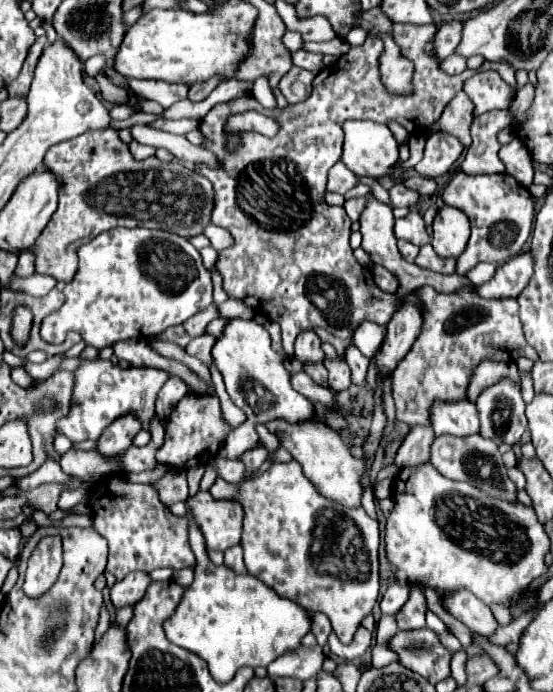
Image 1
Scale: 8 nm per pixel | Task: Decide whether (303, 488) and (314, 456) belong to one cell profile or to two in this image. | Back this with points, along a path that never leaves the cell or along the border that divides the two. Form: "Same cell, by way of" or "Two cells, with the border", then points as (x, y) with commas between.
Two cells, with the border (294, 459), (302, 465), (304, 474), (318, 487), (320, 494), (348, 508), (360, 507), (361, 505)

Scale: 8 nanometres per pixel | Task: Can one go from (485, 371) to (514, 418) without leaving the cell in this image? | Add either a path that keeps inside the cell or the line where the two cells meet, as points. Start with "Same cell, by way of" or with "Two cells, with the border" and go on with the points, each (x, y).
Two cells, with the border (475, 403), (482, 390), (492, 386), (492, 384), (496, 384), (502, 378), (511, 378), (514, 382), (520, 383)

